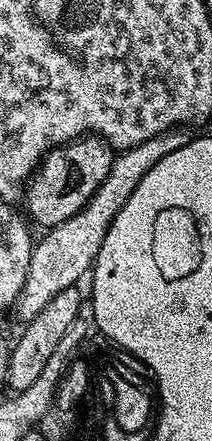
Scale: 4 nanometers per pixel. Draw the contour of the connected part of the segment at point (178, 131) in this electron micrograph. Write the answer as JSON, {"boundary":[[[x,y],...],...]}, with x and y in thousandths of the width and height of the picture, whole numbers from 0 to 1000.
{"boundary":[[[873,288],[816,290],[807,299],[698,313],[698,322],[660,322],[660,331],[571,338],[542,351],[509,399],[491,404],[491,413],[472,413],[453,440],[434,440],[425,456],[373,481],[340,485],[340,494],[231,519],[203,533],[217,537],[160,553],[160,571],[132,594],[132,630],[113,630],[113,658],[85,671],[75,692],[90,728],[170,721],[170,712],[189,712],[189,703],[208,703],[208,694],[264,667],[283,667],[283,658],[354,651],[373,642],[363,635],[387,624],[401,628],[439,610],[443,590],[472,576],[472,558],[491,558],[491,531],[509,531],[585,458],[623,449],[623,431],[642,431],[660,404],[679,404],[679,395],[698,395],[698,385],[717,385],[717,376],[736,376],[755,358],[811,349],[811,340],[849,340],[849,331],[887,324],[906,308],[877,299],[892,297]]]}

